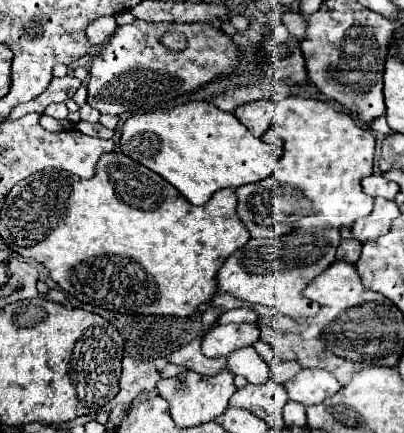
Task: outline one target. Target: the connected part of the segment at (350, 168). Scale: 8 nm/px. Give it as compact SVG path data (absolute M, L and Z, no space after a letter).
M287 97L277 103L275 119L269 127L275 135L285 141L283 157L273 175L259 183L243 185L237 193L237 215L247 227L251 237L279 237L293 229L341 229L351 227L357 219L365 217L373 209L373 197L365 195L361 189L361 179L373 173L375 157L375 137L371 129L359 127L347 113L337 113L329 103L303 97Z

